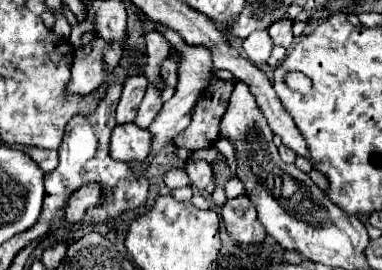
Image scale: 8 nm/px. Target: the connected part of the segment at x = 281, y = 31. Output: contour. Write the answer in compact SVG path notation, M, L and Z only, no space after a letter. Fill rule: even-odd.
M276 20L268 28L268 34L270 34L270 38L276 46L290 48L290 44L292 44L292 24L288 20Z

